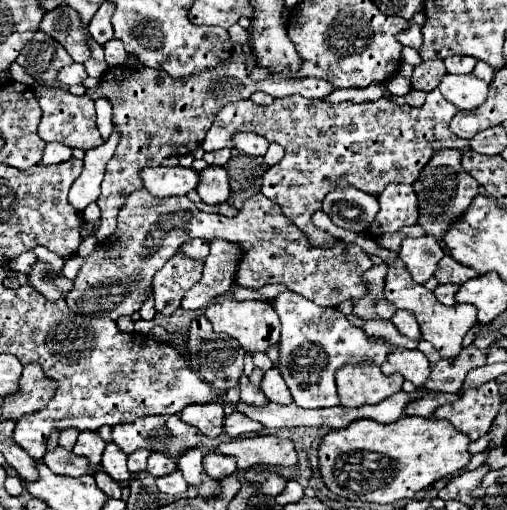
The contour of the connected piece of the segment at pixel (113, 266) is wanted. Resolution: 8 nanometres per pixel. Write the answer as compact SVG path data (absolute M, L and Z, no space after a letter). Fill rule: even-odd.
M141 188L131 192L119 208L115 234L99 242L95 252L85 258L85 264L73 280L73 290L65 296L69 310L93 310L93 318L109 316L111 320L131 316L141 308L153 274L191 238L223 238L241 244L243 258L235 276L237 284L257 288L277 282L313 300L317 306L339 306L345 300L363 298L367 292L363 272L373 266L371 258L353 242L335 240L331 246L311 246L307 236L285 218L279 204L261 192L251 196L235 218L227 218L197 210L187 196L157 198Z

